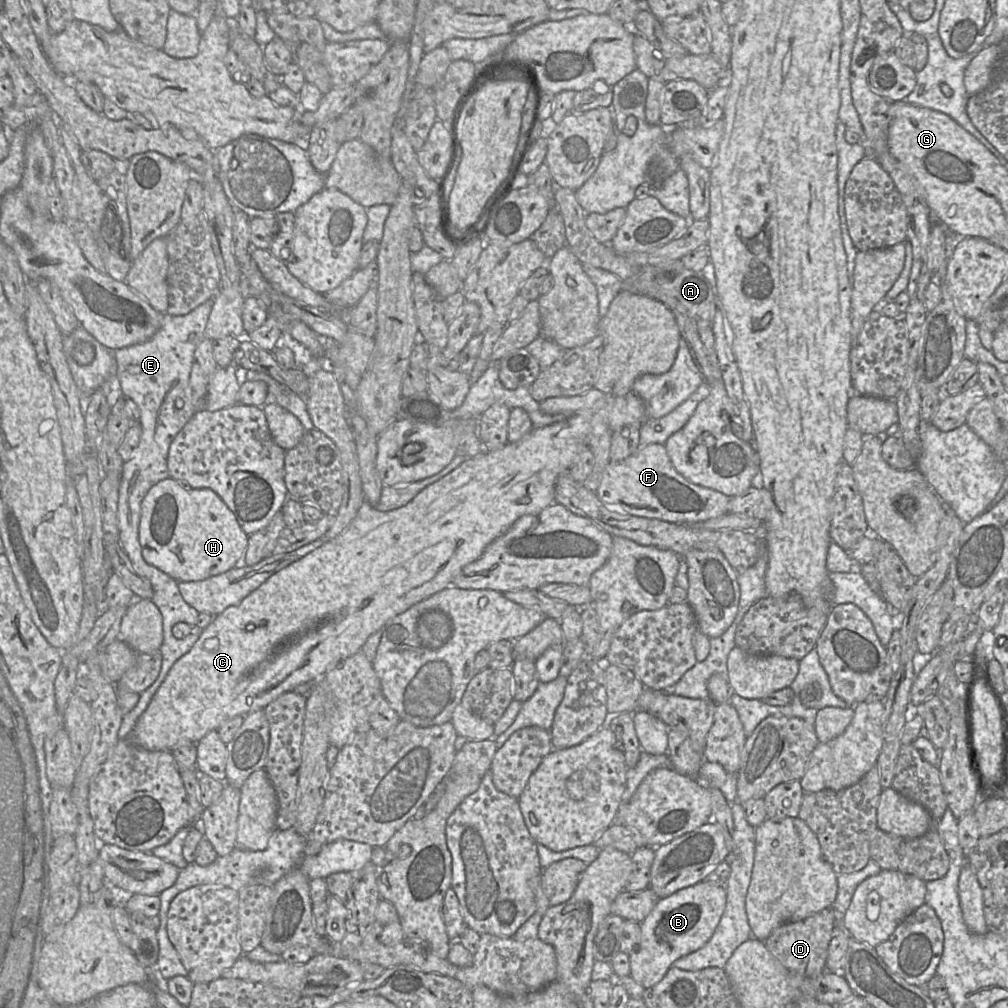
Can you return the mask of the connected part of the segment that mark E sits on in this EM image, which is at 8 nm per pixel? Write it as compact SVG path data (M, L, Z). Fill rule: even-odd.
M214 298L207 300L183 316L171 316L165 313L161 327L150 339L114 350L117 389L120 394L131 398L139 407L141 426L139 444L131 457L123 463L119 477L117 509L119 543L128 555L135 573L150 582L153 589L151 601L158 607L163 618L163 643L160 648L161 671L156 681L140 693L137 705L123 715L118 731L120 739L130 736L138 718L147 708L172 665L193 647L203 630L195 626L199 612L183 599L178 581L144 560L139 542L139 522L144 496L153 485L169 477L167 455L171 442L197 412L184 407L184 395L189 383L194 352L204 339L213 303ZM179 622L192 626L192 632L183 639L177 639L172 634L172 627Z

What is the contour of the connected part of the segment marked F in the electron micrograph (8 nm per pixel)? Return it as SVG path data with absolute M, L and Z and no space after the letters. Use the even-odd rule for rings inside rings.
M664 444L641 446L634 454L618 462L610 462L602 472L595 490L598 498L607 506L630 515L654 518L677 524L703 522L727 513L729 497L719 491L694 484L674 468Z

